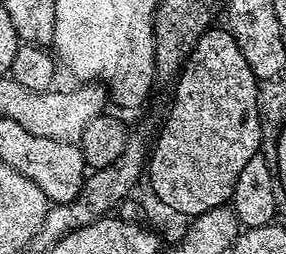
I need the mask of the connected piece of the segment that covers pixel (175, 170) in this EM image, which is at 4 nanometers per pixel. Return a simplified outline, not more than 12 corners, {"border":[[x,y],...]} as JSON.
{"border":[[211,26],[177,76],[148,186],[191,217],[259,154],[259,80]]}

